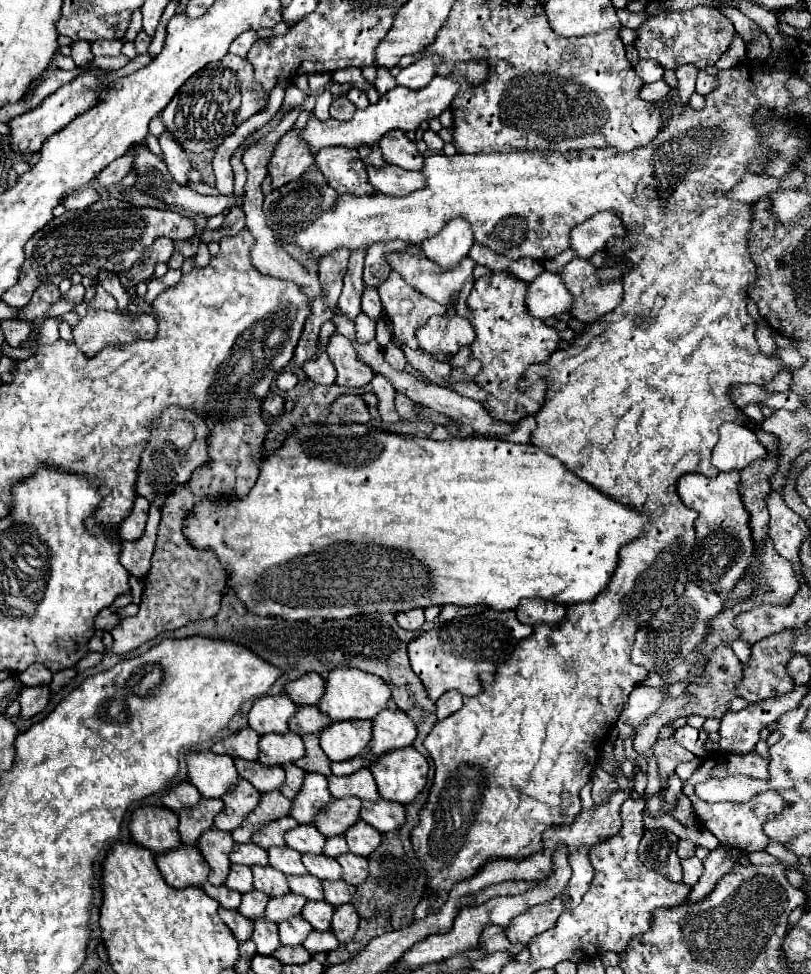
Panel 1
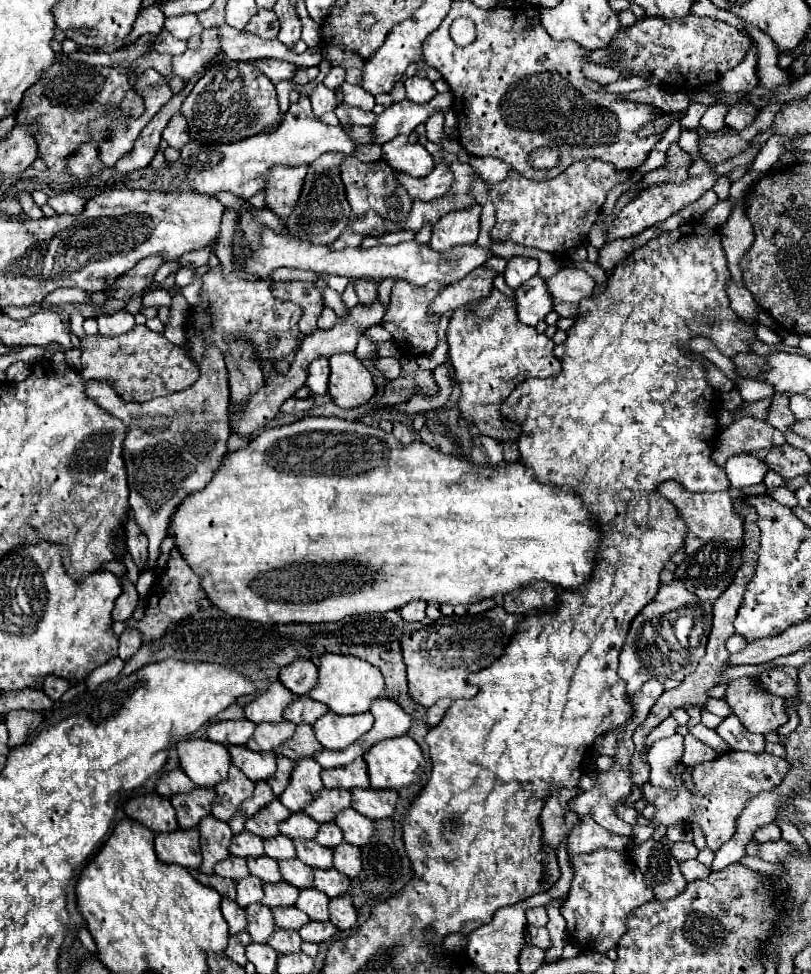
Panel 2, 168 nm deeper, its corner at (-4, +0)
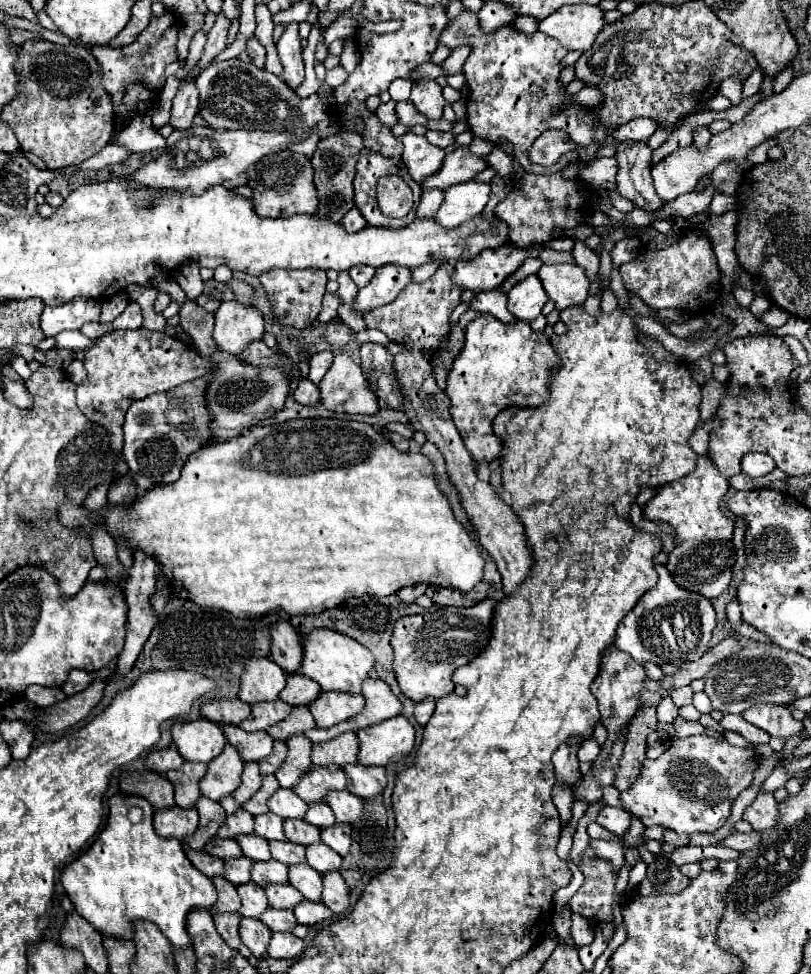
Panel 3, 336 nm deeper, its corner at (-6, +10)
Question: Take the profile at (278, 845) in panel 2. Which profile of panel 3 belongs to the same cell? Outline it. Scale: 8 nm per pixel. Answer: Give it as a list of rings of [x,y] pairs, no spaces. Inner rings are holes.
[[[266,812],[264,816],[256,816],[254,818],[254,834],[262,836],[266,840],[286,840],[284,830],[282,830],[282,822],[280,816]]]

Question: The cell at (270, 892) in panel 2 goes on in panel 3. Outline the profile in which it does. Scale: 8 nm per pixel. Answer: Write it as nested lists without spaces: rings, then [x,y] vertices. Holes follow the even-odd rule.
[[[276,860],[254,862],[252,880],[262,888],[266,888],[268,884],[286,884],[288,882],[288,866],[276,862]]]

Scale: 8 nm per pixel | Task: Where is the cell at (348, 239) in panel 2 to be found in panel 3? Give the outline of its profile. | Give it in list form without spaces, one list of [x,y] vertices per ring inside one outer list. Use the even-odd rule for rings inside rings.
[[[352,208],[344,218],[342,218],[342,226],[348,230],[348,232],[354,232],[354,230],[362,230],[366,226],[366,220],[364,216],[360,214],[358,208]]]

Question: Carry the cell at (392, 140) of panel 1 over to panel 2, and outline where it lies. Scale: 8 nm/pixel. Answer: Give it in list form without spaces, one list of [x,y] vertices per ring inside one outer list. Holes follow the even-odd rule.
[[[398,136],[382,146],[382,160],[398,170],[406,172],[414,178],[428,176],[432,172],[432,156],[422,144],[410,144],[406,136]]]

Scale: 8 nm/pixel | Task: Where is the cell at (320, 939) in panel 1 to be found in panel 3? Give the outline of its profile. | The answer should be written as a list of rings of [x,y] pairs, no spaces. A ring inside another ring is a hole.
[[[302,900],[296,908],[294,908],[294,916],[300,924],[306,924],[306,926],[314,926],[314,924],[320,924],[320,922],[326,922],[332,918],[332,912],[320,904],[320,902],[310,902],[310,900]]]

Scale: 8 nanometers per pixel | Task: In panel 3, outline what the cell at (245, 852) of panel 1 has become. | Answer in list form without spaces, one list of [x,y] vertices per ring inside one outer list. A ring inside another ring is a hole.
[[[240,808],[240,812],[228,814],[226,822],[222,824],[220,832],[216,832],[216,836],[238,836],[238,834],[252,834],[254,832],[254,816],[246,810]]]

